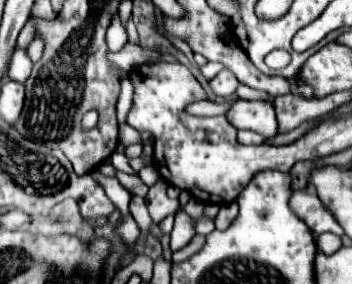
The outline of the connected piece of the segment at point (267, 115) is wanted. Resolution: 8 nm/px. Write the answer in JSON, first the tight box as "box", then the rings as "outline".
{"box":[228,100,276,136],"outline":[[[238,100],[228,110],[228,120],[240,130],[254,130],[266,136],[276,134],[276,114],[272,102],[266,100]]]}

